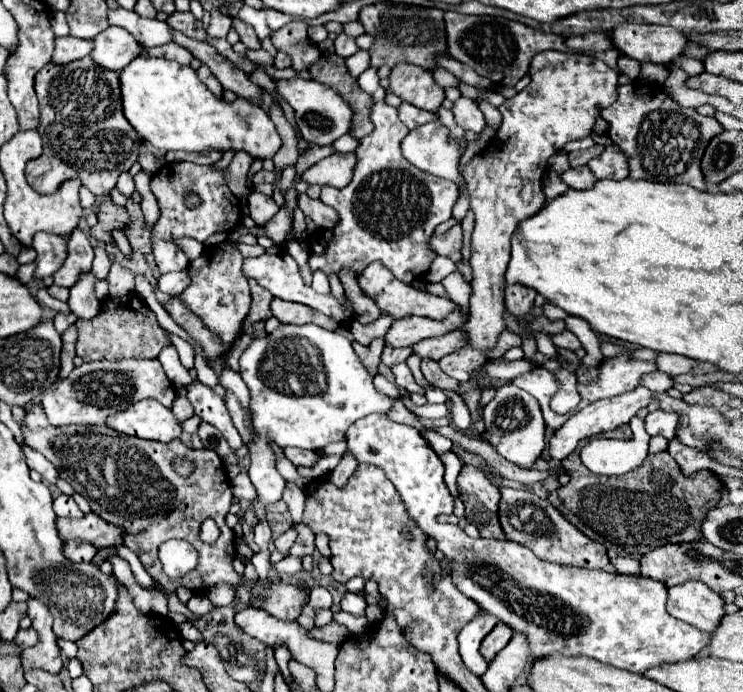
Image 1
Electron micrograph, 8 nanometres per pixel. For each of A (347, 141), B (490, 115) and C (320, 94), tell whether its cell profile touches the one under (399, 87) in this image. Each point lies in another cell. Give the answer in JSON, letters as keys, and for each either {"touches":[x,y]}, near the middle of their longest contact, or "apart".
{"A":"apart","B":"apart","C":"apart"}

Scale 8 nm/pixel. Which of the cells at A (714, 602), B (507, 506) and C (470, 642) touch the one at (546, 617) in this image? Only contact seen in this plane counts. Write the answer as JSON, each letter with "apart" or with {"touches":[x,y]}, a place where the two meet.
{"A":{"touches":[679,619]},"B":{"touches":[559,563]},"C":{"touches":[491,614]}}

